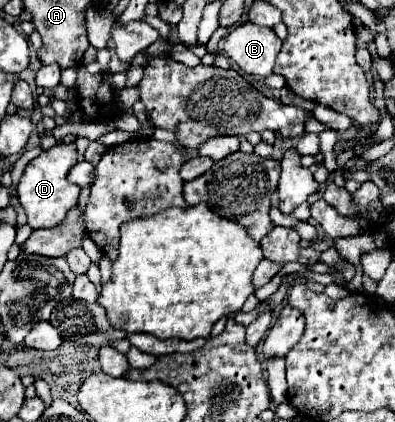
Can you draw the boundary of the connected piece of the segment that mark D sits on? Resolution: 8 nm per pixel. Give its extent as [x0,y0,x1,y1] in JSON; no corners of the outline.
[16,143,80,229]

